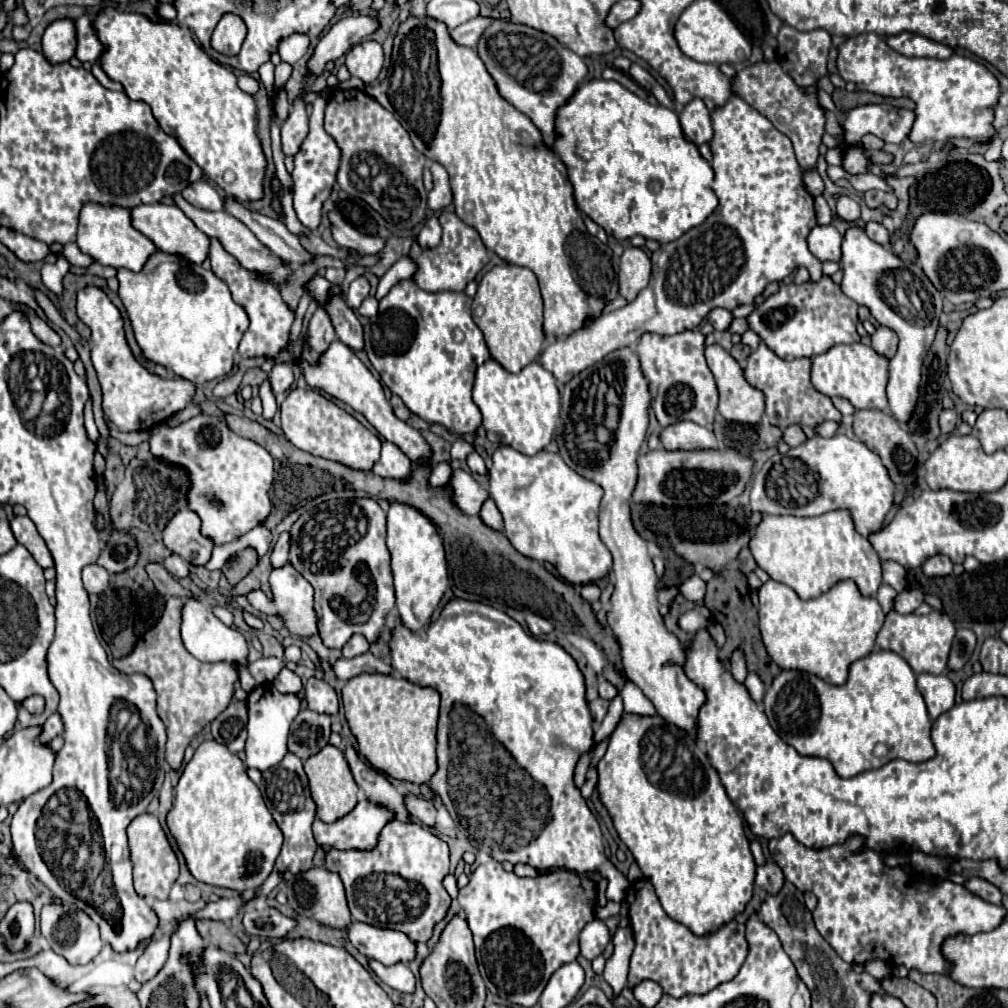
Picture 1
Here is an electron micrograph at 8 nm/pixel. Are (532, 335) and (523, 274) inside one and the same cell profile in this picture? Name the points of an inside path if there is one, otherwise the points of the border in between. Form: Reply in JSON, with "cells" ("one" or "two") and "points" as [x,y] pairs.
{"cells":"one","points":[[516,316]]}

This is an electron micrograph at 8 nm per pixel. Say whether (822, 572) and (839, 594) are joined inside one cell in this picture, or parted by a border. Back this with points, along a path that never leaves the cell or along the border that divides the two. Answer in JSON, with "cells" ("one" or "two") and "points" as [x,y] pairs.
{"cells":"two","points":[[771,578],[794,589],[798,597],[804,601],[820,597],[820,595],[827,593],[840,581],[847,580],[853,581],[864,597],[876,596]]}

